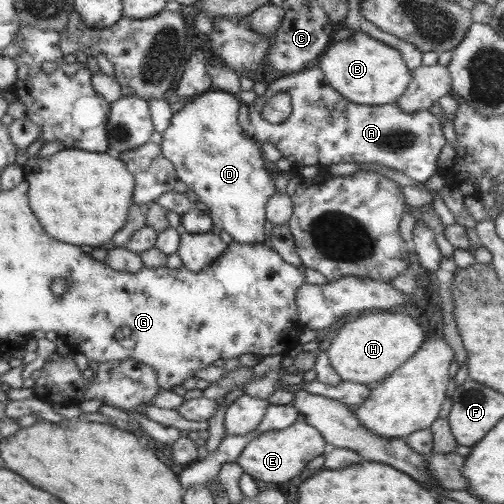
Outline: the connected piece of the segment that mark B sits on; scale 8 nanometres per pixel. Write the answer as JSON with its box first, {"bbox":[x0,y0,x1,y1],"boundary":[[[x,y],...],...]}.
{"bbox":[315,30,412,105],"boundary":[[[352,30],[348,39],[332,42],[315,63],[326,76],[328,84],[350,102],[361,105],[385,105],[396,102],[406,90],[412,71],[406,67],[400,52],[360,31]]]}

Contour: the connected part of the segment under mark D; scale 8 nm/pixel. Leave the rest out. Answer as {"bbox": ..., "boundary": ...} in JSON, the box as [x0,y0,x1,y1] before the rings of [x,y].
{"bbox":[161,90,275,244],"boundary":[[[210,90],[186,100],[184,107],[174,113],[171,124],[162,133],[161,153],[174,166],[177,180],[184,182],[188,189],[194,191],[198,201],[208,208],[206,211],[214,226],[222,228],[242,244],[262,243],[265,239],[264,210],[270,196],[275,194],[274,181],[266,170],[263,151],[251,131],[247,132],[238,123],[240,99],[226,91]]]}

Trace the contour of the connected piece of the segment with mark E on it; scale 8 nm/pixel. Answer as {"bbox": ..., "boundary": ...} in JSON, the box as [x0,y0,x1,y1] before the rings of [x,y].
{"bbox":[235,421,326,487],"boundary":[[[297,421],[285,430],[269,431],[248,442],[235,463],[243,473],[252,476],[257,482],[275,487],[280,482],[288,482],[300,475],[310,461],[314,461],[325,451],[326,442],[318,430],[306,422]]]}

